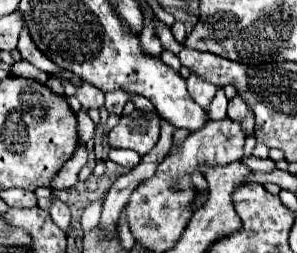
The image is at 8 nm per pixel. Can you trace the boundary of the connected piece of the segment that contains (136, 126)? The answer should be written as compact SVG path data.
M138 111L124 115L120 123L110 131L108 143L114 149L134 149L136 153L148 153L160 133L160 119L154 113Z

